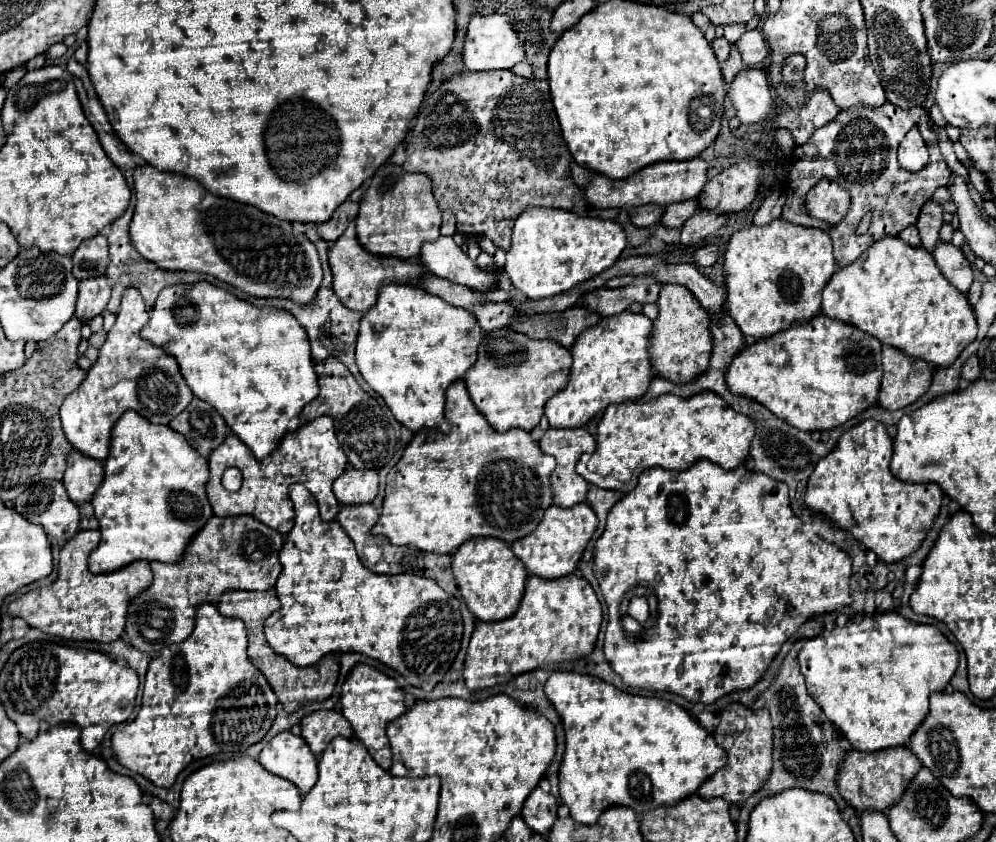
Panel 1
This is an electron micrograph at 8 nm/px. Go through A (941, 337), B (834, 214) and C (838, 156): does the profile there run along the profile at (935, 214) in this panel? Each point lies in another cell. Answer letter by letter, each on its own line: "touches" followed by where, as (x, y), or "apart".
A: touches (925, 249)
B: apart
C: touches (921, 210)

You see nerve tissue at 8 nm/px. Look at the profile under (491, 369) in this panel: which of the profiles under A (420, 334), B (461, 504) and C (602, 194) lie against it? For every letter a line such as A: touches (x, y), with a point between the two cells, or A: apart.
A: touches (476, 357)
B: touches (485, 416)
C: apart

